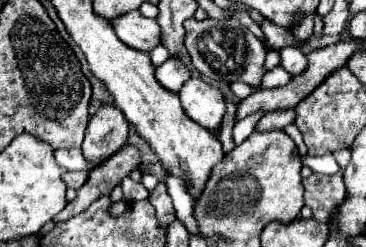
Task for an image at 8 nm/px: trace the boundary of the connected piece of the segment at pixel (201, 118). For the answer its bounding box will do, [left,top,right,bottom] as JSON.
[179,78,225,134]

